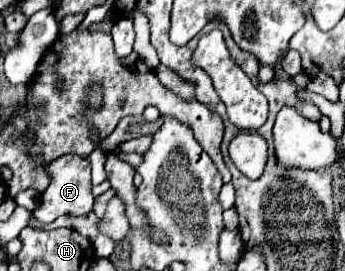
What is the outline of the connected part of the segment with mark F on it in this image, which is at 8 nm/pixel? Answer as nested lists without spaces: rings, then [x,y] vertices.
[[[65,154],[51,164],[45,164],[45,170],[49,174],[49,186],[39,198],[39,208],[35,208],[33,216],[47,224],[63,214],[83,216],[93,210],[94,196],[92,194],[91,166],[87,159],[75,154]]]

